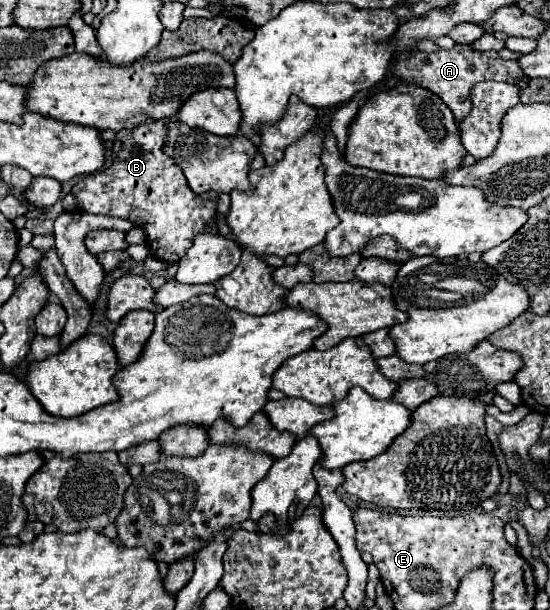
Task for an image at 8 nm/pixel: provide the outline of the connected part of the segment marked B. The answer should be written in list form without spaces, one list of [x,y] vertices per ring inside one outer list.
[[[153,120],[143,122],[135,130],[121,130],[113,146],[113,164],[107,170],[83,176],[71,194],[77,196],[85,212],[121,216],[135,222],[145,230],[151,254],[173,264],[183,258],[197,234],[217,232],[215,212],[219,194],[193,194],[181,170],[163,154],[165,136],[165,122]]]

